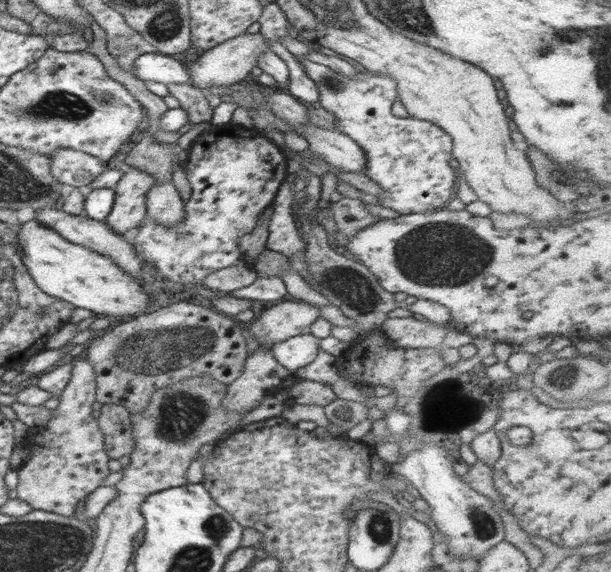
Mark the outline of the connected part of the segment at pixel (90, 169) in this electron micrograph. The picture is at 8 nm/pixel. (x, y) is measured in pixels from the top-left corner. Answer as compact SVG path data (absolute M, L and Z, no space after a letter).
M58 149L52 155L51 175L64 185L73 189L89 185L98 175L104 172L99 158L73 149Z

